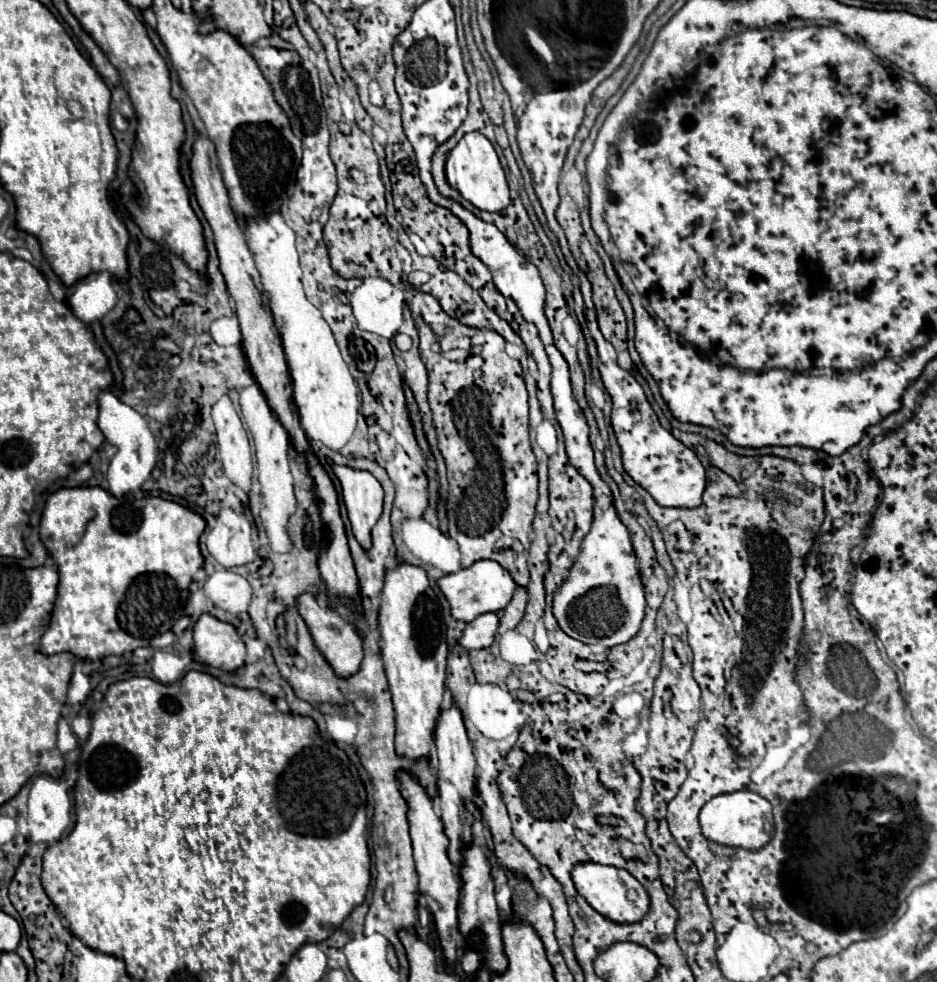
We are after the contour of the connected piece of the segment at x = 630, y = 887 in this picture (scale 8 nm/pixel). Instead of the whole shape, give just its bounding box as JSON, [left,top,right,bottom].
[571,861,649,923]

